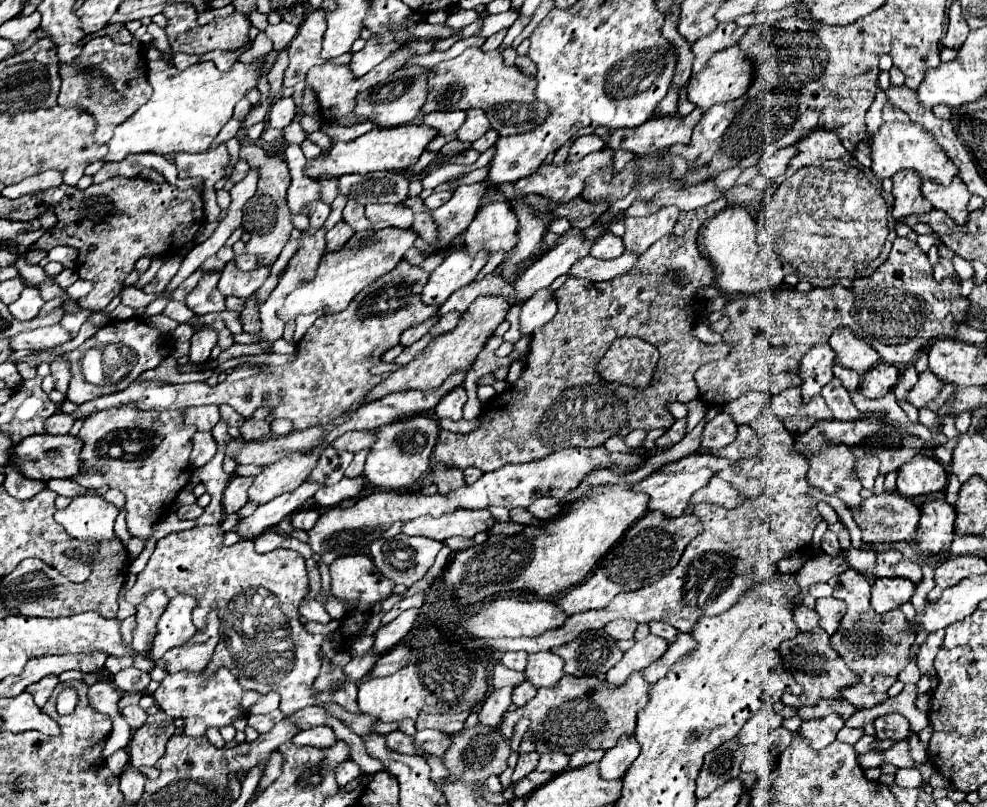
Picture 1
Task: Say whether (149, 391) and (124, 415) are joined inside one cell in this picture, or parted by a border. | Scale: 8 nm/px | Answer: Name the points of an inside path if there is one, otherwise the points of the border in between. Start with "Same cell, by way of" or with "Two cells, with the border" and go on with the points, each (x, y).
Two cells, with the border (85, 418), (88, 417), (90, 414), (127, 404), (135, 404), (137, 405), (137, 409), (140, 410), (164, 411), (173, 409), (187, 409)

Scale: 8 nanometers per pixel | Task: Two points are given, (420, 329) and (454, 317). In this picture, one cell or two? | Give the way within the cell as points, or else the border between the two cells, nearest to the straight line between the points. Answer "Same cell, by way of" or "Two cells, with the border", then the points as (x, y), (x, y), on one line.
Two cells, with the border (429, 333), (429, 331), (438, 323), (438, 320), (440, 320), (441, 317)

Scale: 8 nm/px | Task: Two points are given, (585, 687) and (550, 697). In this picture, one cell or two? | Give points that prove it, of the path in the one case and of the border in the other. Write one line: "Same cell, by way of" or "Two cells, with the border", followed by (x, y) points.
Same cell, by way of (551, 701)

